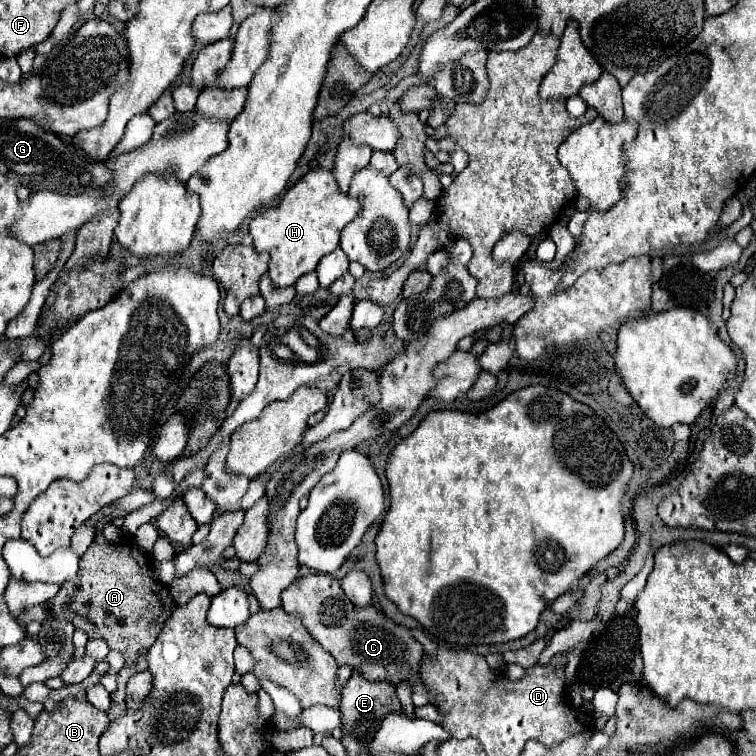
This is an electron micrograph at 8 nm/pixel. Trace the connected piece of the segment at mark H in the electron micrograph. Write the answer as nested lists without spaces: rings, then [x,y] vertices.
[[[308,171],[292,189],[288,189],[276,207],[260,209],[250,221],[254,249],[270,253],[270,279],[278,287],[290,287],[302,275],[314,271],[324,255],[340,247],[340,233],[358,215],[358,211],[358,199],[344,195],[338,189],[332,171]]]

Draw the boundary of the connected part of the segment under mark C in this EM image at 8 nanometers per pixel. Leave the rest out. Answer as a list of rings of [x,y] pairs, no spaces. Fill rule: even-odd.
[[[330,575],[300,577],[284,591],[282,609],[286,613],[300,615],[308,633],[316,641],[320,641],[320,645],[336,659],[338,667],[348,665],[352,667],[352,671],[360,671],[360,675],[364,675],[372,683],[388,681],[394,687],[406,681],[414,689],[416,681],[420,681],[420,671],[424,661],[422,645],[410,635],[406,627],[384,617],[372,605],[362,609],[354,607],[346,599],[344,591],[340,589],[340,583],[334,577]],[[364,619],[372,619],[372,621],[364,621]]]

